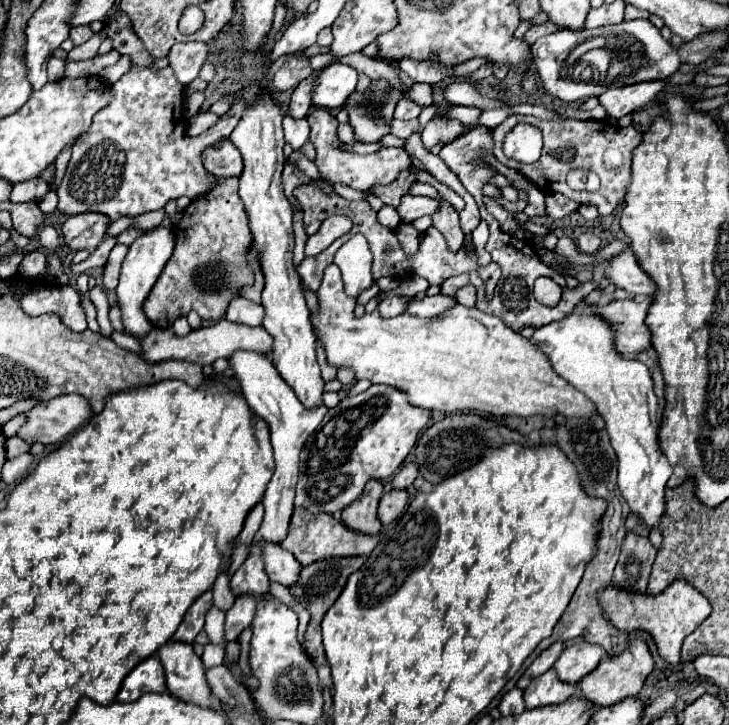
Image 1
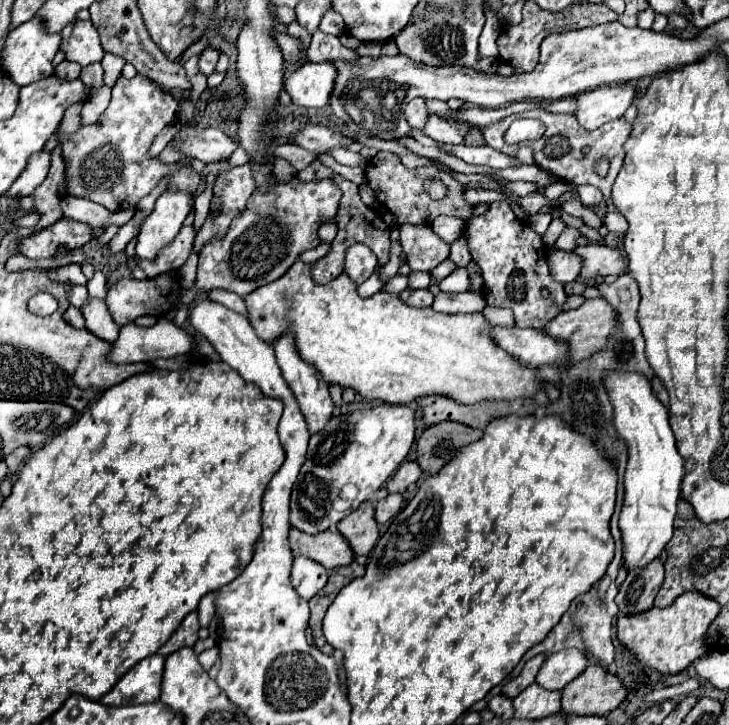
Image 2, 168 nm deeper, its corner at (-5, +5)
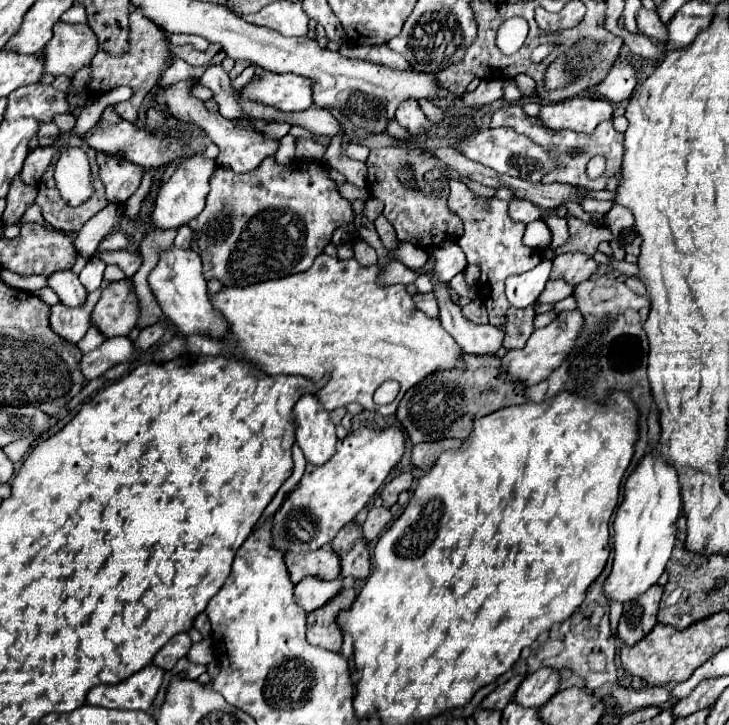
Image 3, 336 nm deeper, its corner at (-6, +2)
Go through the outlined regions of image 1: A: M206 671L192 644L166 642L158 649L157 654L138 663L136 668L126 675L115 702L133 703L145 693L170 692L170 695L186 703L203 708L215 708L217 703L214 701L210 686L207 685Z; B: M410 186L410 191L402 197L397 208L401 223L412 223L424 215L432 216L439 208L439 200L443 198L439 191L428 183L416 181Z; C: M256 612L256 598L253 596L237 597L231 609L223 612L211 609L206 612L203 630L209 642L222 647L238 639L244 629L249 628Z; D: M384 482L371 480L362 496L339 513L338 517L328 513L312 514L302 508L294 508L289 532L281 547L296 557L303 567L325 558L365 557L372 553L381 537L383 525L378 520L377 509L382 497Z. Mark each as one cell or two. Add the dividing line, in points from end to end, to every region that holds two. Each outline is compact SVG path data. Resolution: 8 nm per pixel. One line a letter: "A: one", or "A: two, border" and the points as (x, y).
A: two, border (157, 653), (163, 668), (167, 691)
B: two, border (408, 194), (429, 196), (438, 200)
C: two, border (225, 612), (223, 620), (223, 641), (225, 644)
D: two, border (337, 518), (351, 530), (364, 534), (380, 534)

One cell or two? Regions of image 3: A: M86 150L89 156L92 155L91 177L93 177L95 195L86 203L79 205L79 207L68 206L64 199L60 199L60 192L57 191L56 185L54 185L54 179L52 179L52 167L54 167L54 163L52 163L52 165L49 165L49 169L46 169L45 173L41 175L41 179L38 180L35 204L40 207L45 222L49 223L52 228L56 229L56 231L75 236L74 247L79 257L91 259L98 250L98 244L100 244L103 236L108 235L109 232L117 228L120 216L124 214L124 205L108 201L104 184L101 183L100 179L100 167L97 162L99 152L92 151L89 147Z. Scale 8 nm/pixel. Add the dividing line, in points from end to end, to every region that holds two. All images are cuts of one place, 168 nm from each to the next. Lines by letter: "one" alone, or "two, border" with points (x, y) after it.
A: two, border (111, 203), (94, 214), (74, 235)

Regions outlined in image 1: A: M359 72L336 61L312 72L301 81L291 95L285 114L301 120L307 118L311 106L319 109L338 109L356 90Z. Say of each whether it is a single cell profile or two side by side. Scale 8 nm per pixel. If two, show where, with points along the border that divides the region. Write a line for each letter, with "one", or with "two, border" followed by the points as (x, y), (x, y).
A: two, border (316, 71), (316, 78), (312, 84), (312, 95), (310, 97), (311, 105)

